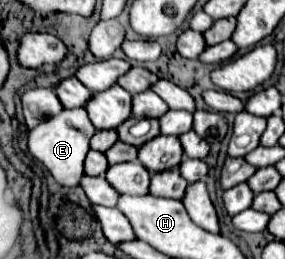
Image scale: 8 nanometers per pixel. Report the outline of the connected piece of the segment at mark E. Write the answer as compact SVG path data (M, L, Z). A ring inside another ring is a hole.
M83 107L79 109L63 109L61 115L47 119L45 123L37 125L29 131L29 151L35 159L39 159L49 173L55 177L59 185L73 187L79 185L83 177L83 161L89 151L89 141L95 135L95 127L87 117L87 111Z

